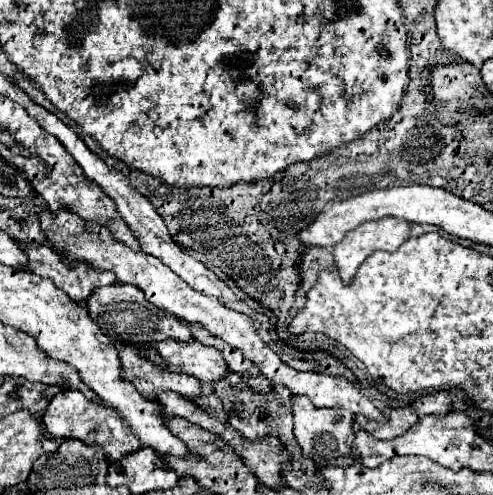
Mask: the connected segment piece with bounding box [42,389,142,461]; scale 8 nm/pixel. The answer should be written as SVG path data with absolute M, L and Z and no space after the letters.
M70 389L66 393L58 393L50 401L42 421L44 421L46 431L56 439L74 437L74 439L84 441L86 445L100 443L110 461L120 461L124 455L128 455L132 451L138 451L142 447L138 437L132 435L128 425L118 417L118 413L114 413L114 409L110 409L106 405L100 405L100 403L94 403L94 401L88 401L84 397L84 393L80 393L76 389Z

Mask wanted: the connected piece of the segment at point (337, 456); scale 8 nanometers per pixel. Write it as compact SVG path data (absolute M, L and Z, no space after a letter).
M292 397L294 411L294 437L298 445L304 449L306 457L312 457L320 467L344 467L360 463L360 457L352 457L352 441L354 441L354 423L352 413L344 409L316 409L308 397Z

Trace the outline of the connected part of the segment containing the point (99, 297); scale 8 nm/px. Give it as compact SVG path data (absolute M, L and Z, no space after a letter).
M116 283L116 285L100 287L96 289L96 293L92 293L92 297L88 297L84 307L88 309L90 319L98 323L102 333L116 341L126 341L126 343L152 343L164 339L176 339L184 343L196 341L186 321L180 321L178 317L172 317L172 313L164 313L164 309L158 309L144 297L144 293L140 293L140 289L132 285Z

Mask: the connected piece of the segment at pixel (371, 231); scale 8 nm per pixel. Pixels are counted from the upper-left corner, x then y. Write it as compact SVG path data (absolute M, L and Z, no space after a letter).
M384 217L380 221L366 221L348 231L344 239L334 247L334 263L340 269L344 281L350 281L360 263L374 251L396 251L410 237L412 223L396 217Z

